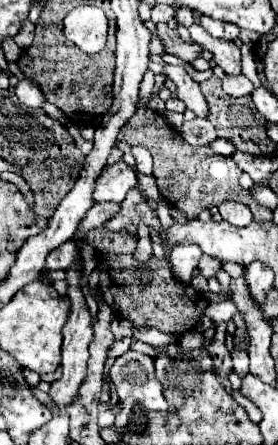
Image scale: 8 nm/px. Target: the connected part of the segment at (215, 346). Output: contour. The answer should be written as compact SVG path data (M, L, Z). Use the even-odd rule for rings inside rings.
M216 323L214 327L214 337L212 343L208 345L208 353L214 359L214 369L218 369L218 373L222 377L228 377L228 373L232 371L232 357L230 351L224 347L224 337L226 337L226 323Z

